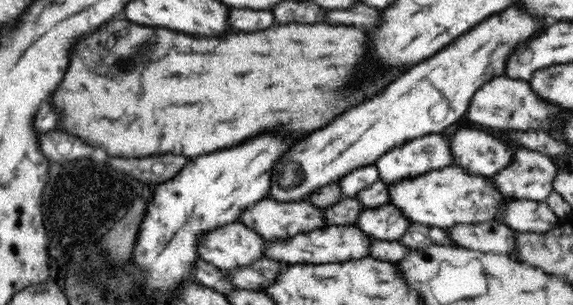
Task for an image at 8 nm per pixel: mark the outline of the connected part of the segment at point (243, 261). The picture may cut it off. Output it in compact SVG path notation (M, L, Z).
M229 223L201 237L199 257L221 271L251 267L259 259L267 259L267 239L249 229L245 223Z

